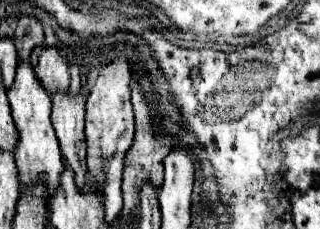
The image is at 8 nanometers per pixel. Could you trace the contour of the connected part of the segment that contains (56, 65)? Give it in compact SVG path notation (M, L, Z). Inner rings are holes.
M35 48L29 62L37 80L43 84L43 88L47 88L49 94L67 92L69 66L57 48Z

